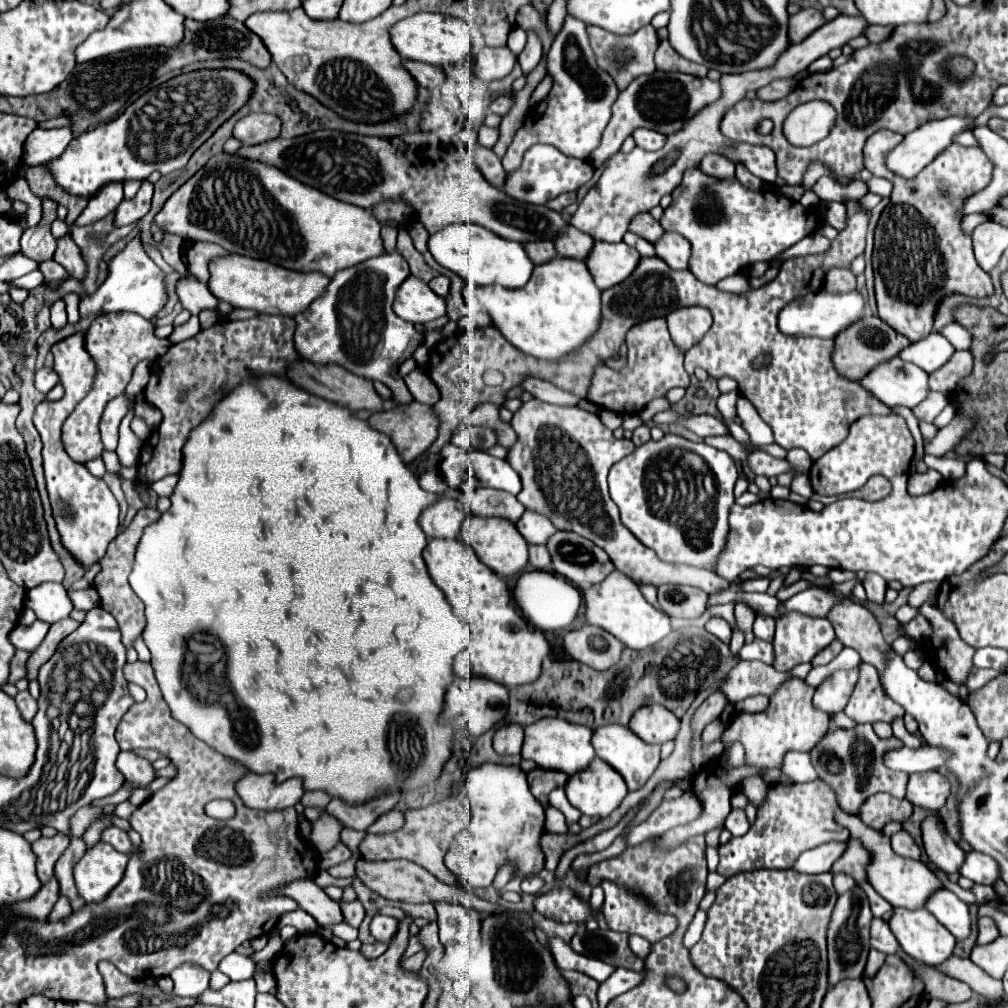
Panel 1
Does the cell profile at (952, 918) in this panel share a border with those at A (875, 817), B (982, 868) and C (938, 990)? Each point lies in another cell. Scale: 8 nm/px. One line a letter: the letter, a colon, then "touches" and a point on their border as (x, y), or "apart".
A: apart
B: apart
C: apart

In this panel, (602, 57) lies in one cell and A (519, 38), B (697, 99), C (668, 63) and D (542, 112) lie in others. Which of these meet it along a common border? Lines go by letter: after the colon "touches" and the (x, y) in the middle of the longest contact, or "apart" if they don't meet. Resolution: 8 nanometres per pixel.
A: apart
B: touches (636, 78)
C: touches (654, 56)
D: touches (597, 63)

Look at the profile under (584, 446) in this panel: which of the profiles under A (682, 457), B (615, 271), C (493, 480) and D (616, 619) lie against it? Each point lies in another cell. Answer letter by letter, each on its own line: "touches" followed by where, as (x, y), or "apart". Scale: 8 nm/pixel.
A: touches (631, 531)
B: apart
C: touches (517, 474)
D: touches (628, 576)

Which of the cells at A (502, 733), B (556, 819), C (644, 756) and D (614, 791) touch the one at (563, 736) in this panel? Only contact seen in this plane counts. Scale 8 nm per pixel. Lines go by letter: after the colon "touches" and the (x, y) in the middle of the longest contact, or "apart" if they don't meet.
A: touches (522, 739)
B: apart
C: touches (591, 744)
D: touches (584, 769)

